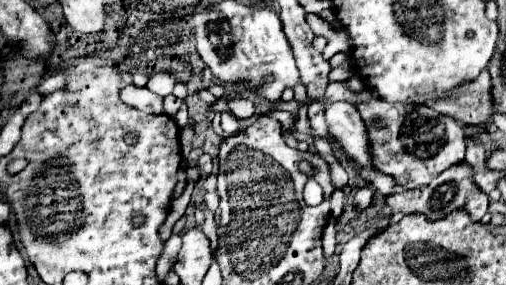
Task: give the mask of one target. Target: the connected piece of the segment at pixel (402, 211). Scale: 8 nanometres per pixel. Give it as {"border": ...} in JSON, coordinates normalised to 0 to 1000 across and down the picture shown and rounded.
{"border":[[[921,568],[901,575],[897,589],[885,589],[881,604],[874,604],[874,618],[862,618],[842,660],[798,667],[798,660],[787,653],[779,681],[763,688],[763,716],[775,730],[775,751],[771,751],[775,779],[787,779],[794,758],[814,751],[814,744],[834,744],[842,765],[866,772],[866,765],[877,765],[881,751],[889,751],[901,730],[917,730],[917,737],[929,744],[933,772],[949,772],[964,744],[964,709],[968,709],[964,681],[953,674],[937,646],[937,632],[933,632],[933,589]]]}

